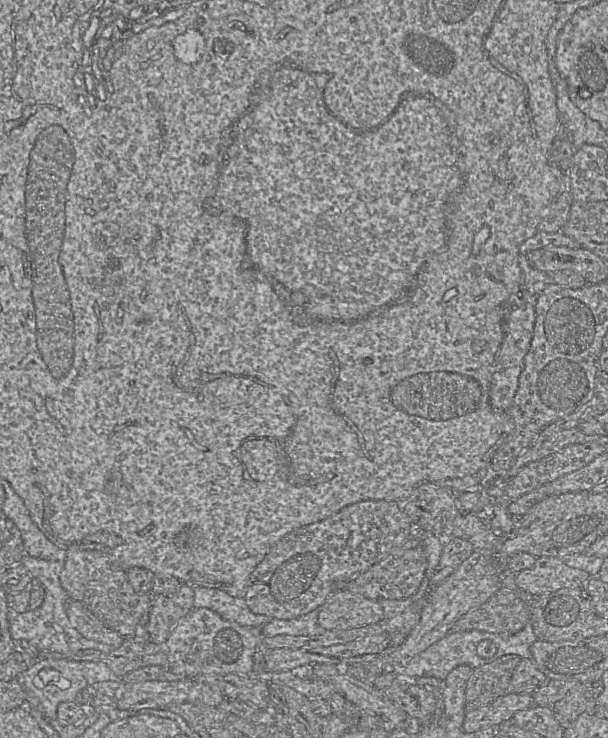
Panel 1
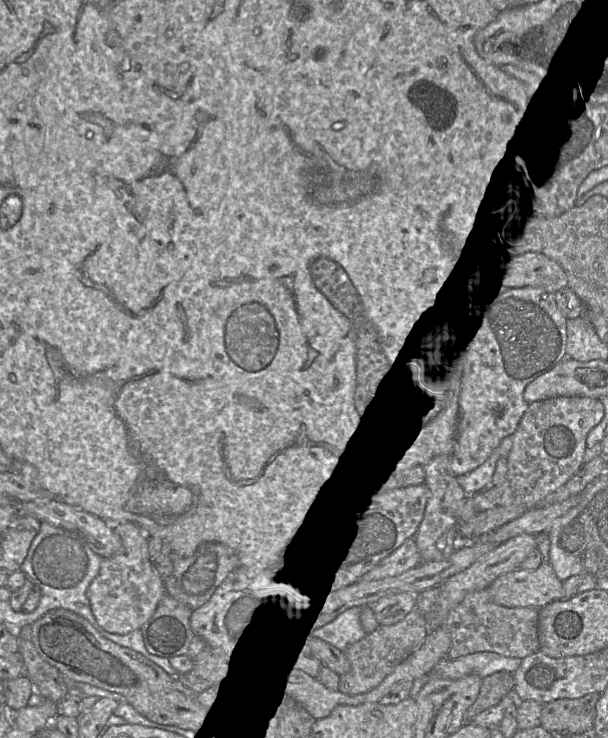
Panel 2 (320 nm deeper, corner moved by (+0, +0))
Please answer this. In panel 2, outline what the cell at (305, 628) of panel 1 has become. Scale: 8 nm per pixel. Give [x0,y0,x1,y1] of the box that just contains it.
[310,606,367,652]

